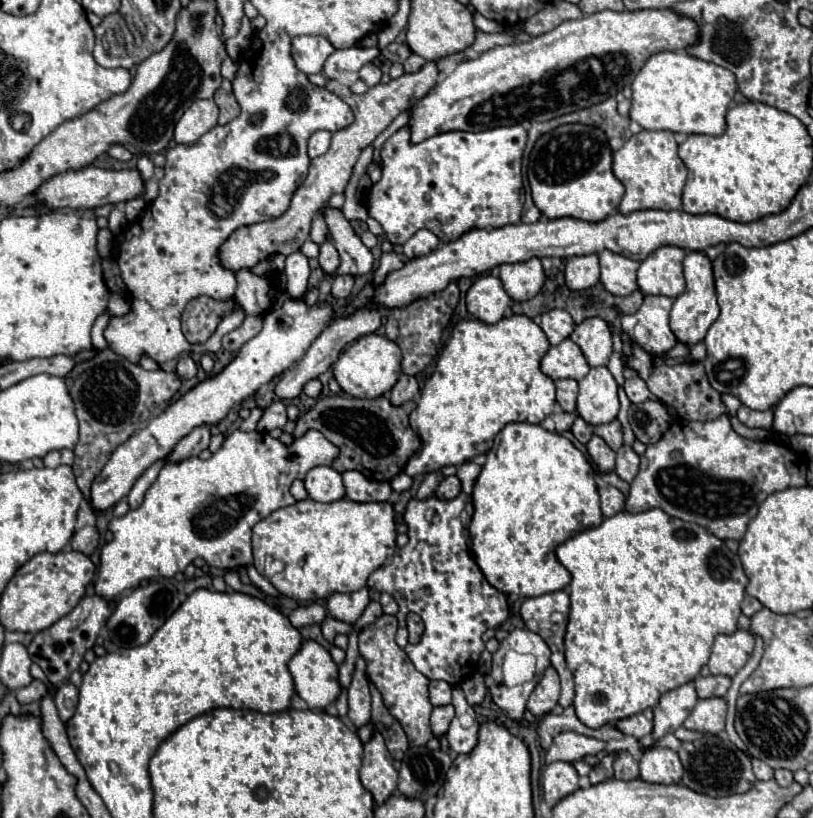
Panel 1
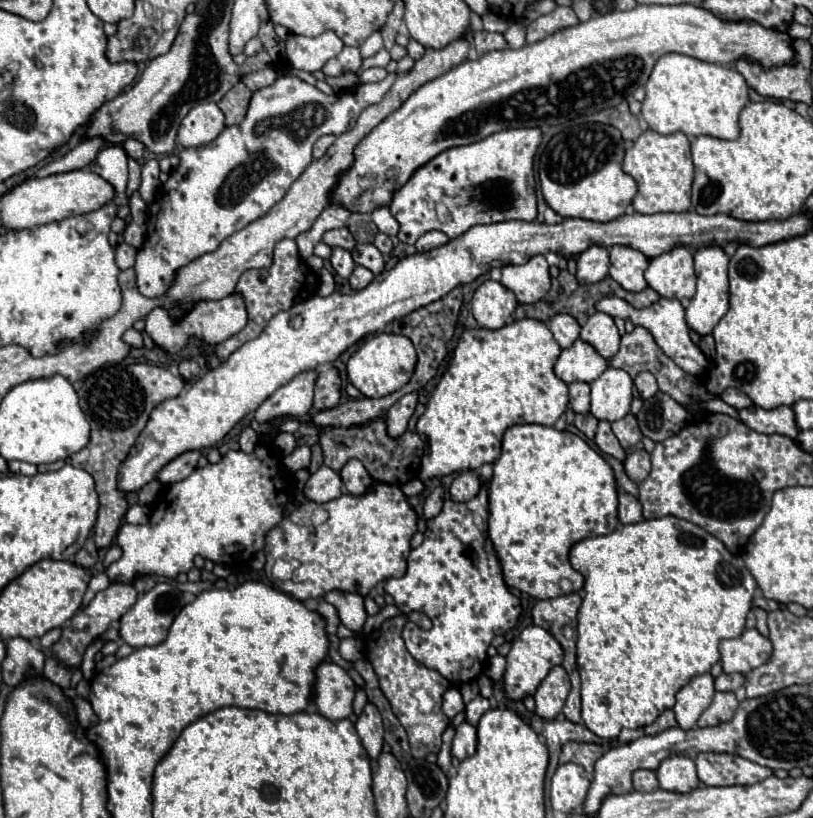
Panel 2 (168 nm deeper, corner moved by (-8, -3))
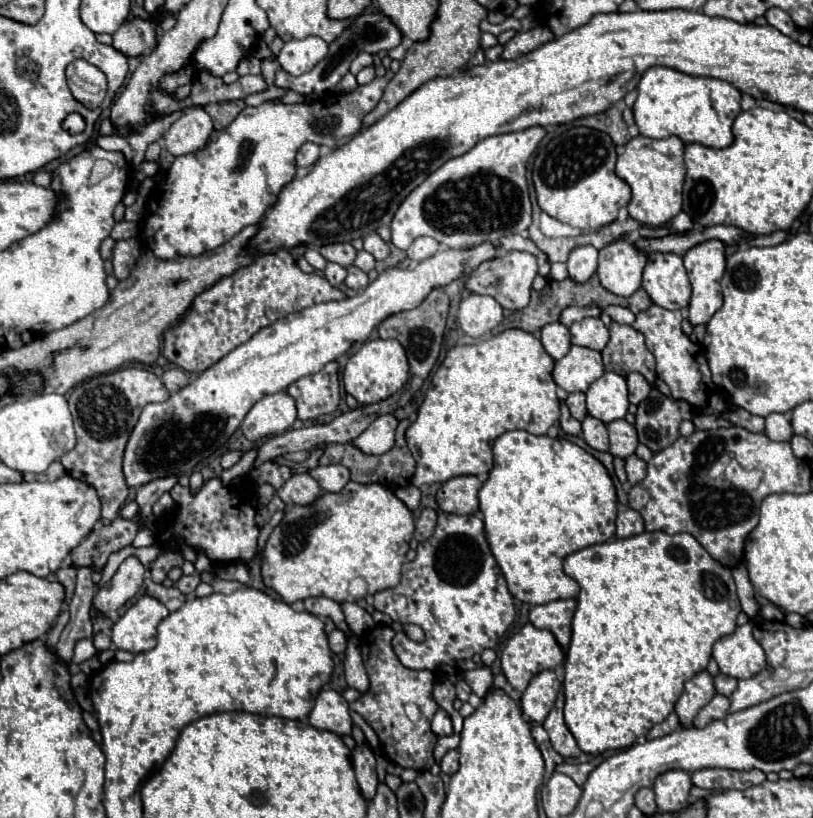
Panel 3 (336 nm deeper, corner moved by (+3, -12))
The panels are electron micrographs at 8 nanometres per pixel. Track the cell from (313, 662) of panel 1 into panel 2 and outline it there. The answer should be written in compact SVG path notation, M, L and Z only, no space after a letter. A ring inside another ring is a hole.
M322 663L316 669L314 703L318 707L318 713L324 715L326 719L330 721L346 719L352 713L354 693L356 685L342 667L334 663Z

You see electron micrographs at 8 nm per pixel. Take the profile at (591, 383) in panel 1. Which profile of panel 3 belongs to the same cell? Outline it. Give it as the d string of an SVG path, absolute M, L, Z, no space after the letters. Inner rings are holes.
M605 372L589 386L587 412L593 418L601 420L603 424L623 418L627 414L627 408L629 408L627 386L625 386L625 378L621 378L619 374Z

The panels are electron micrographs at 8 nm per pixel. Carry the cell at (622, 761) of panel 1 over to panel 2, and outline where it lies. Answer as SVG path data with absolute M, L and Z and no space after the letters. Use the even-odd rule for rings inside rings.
M640 769L632 775L634 779L634 789L636 791L642 791L642 793L648 793L648 791L654 791L658 789L658 779L656 779L656 773L654 771L648 771L648 769Z

